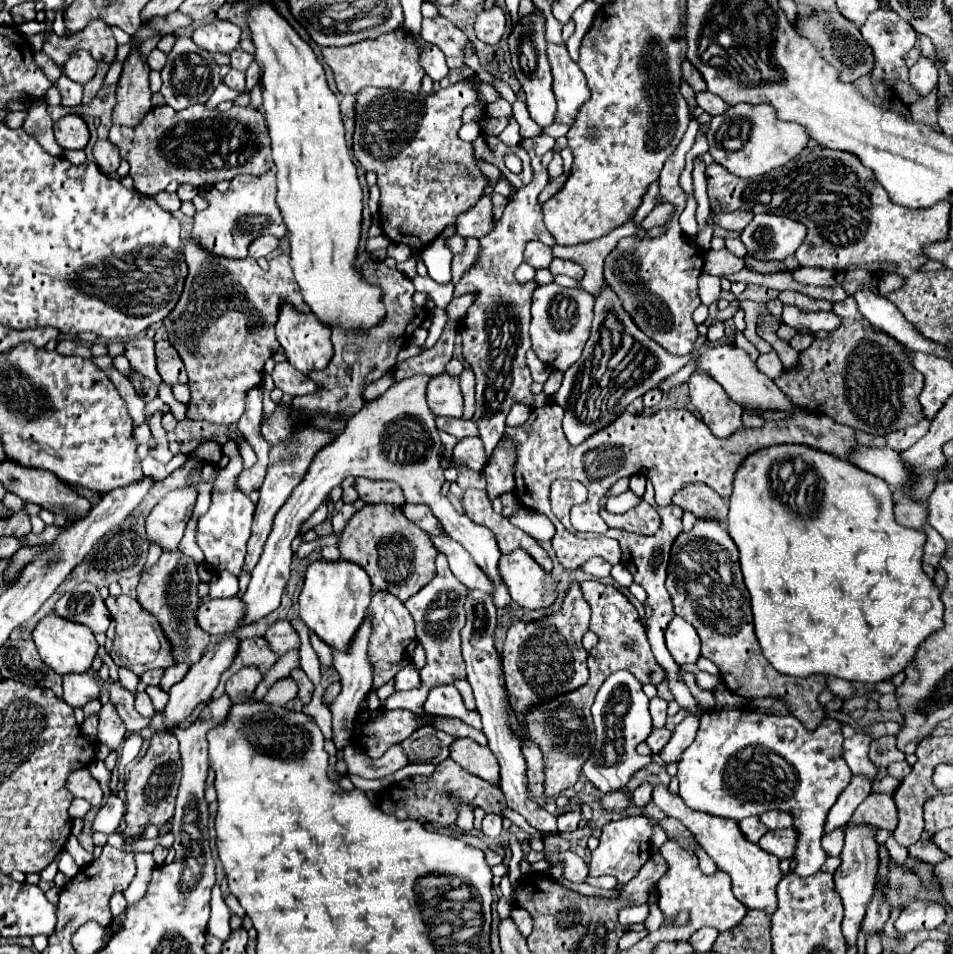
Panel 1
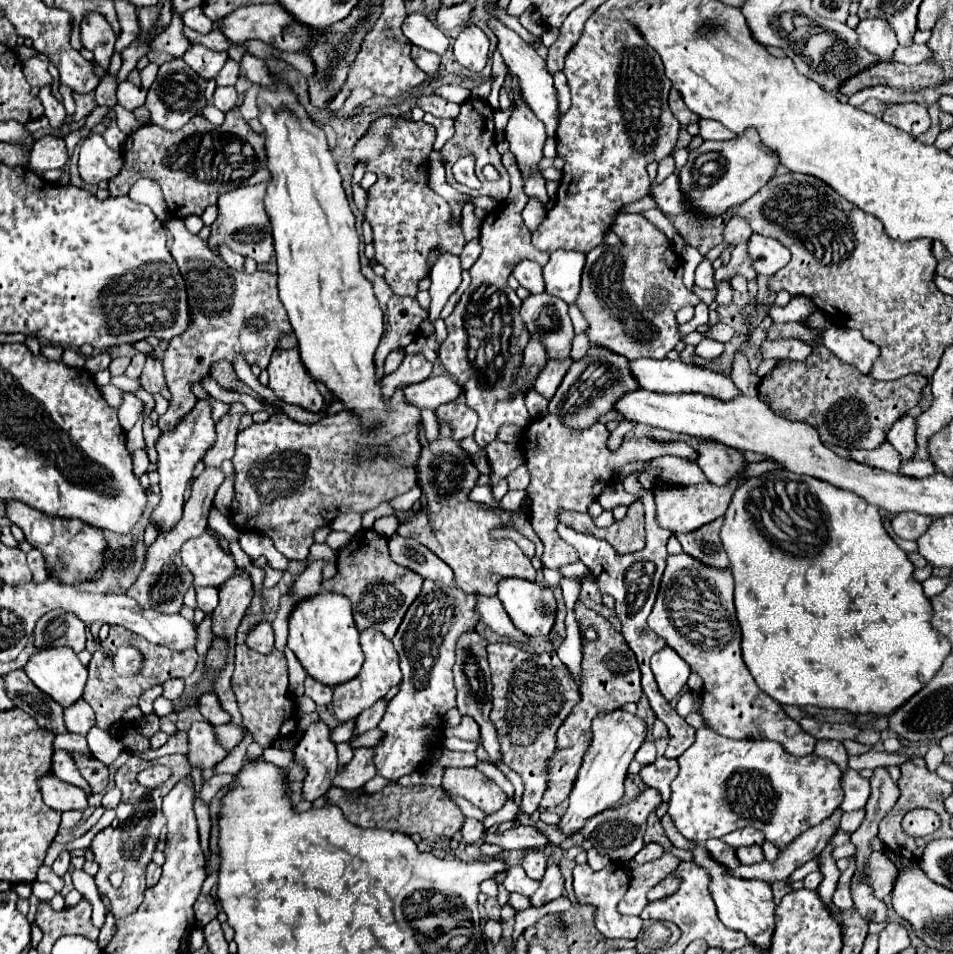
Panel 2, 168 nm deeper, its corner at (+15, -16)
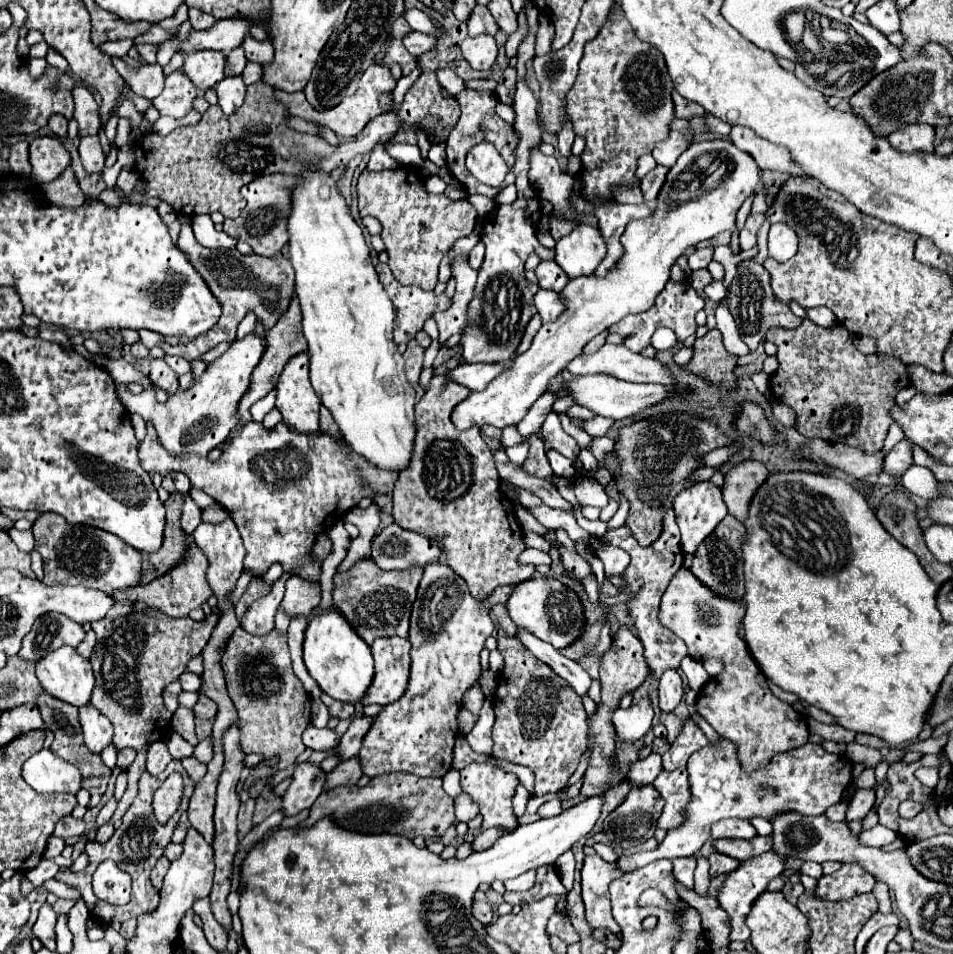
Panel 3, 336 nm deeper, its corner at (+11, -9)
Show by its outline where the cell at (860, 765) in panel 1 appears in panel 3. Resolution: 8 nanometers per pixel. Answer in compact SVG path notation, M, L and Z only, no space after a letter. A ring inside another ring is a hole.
M865 789L855 791L855 795L849 801L845 821L847 823L849 821L861 821L869 813L869 809L873 807L873 803L875 803L875 789L873 791L865 791Z

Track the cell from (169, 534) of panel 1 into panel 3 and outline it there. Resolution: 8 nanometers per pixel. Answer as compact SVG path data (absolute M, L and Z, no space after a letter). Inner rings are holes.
M251 333L245 335L243 339L233 341L231 347L219 359L207 365L203 375L189 389L179 389L179 393L169 397L165 403L157 403L157 388L153 385L145 387L139 395L131 395L125 389L125 385L119 385L117 395L129 413L139 413L145 421L153 421L161 445L171 455L179 453L209 455L209 451L221 445L229 437L229 433L237 427L237 401L241 401L245 389L249 389L251 373L257 367L257 361L261 361L263 353L265 353L265 337Z

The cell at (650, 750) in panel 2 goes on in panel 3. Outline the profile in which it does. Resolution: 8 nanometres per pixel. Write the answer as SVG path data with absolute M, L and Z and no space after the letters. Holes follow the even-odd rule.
M651 753L647 759L641 759L629 765L627 781L631 787L651 785L651 781L655 781L659 773L661 773L661 757L657 753Z

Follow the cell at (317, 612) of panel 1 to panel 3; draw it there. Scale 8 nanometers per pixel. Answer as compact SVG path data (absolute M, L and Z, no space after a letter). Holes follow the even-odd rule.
M335 609L325 615L311 615L305 631L303 659L309 675L333 699L357 705L365 697L373 681L373 657L369 645L353 631L353 627Z

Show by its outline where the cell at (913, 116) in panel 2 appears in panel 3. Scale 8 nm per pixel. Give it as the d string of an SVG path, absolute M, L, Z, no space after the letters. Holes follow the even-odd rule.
M913 123L913 125L907 125L901 131L891 133L889 143L901 153L917 153L917 151L933 153L933 137L935 137L933 127Z

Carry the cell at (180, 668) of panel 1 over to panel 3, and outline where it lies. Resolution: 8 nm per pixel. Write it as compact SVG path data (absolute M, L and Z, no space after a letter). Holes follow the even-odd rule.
M185 671L185 673L179 677L179 683L181 683L183 691L199 691L199 687L201 687L201 677L195 675L195 673Z

